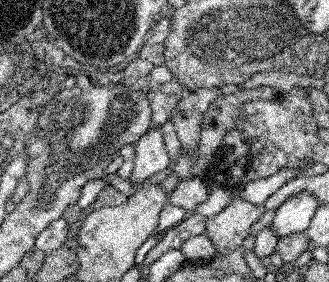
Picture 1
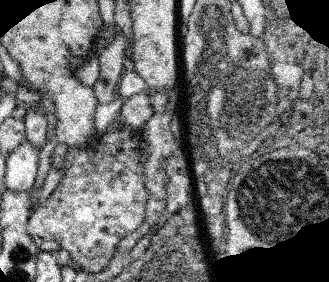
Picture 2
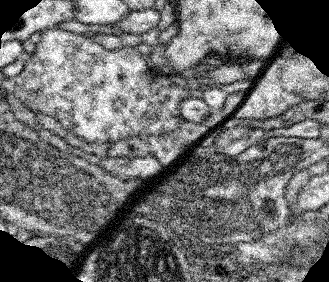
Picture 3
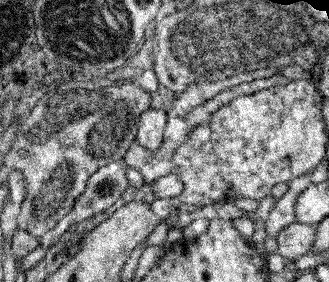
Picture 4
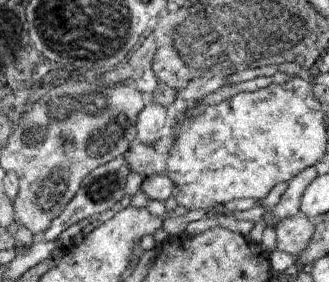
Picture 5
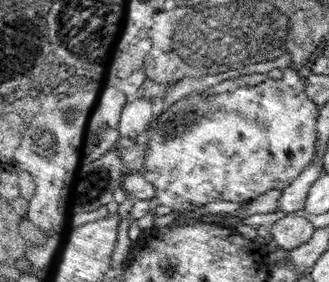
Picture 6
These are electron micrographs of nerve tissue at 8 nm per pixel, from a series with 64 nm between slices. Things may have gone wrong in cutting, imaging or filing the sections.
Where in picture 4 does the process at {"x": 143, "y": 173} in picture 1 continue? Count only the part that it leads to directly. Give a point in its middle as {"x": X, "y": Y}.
{"x": 151, "y": 126}

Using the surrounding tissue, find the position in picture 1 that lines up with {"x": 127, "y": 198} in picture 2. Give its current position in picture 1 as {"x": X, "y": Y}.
{"x": 241, "y": 125}

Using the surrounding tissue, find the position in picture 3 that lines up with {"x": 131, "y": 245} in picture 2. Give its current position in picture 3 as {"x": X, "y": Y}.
{"x": 55, "y": 129}

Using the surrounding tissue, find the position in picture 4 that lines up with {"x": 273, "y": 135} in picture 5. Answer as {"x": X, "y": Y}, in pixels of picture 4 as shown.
{"x": 271, "y": 137}

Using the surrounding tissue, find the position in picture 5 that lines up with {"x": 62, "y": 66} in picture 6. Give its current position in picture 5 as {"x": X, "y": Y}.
{"x": 43, "y": 60}

